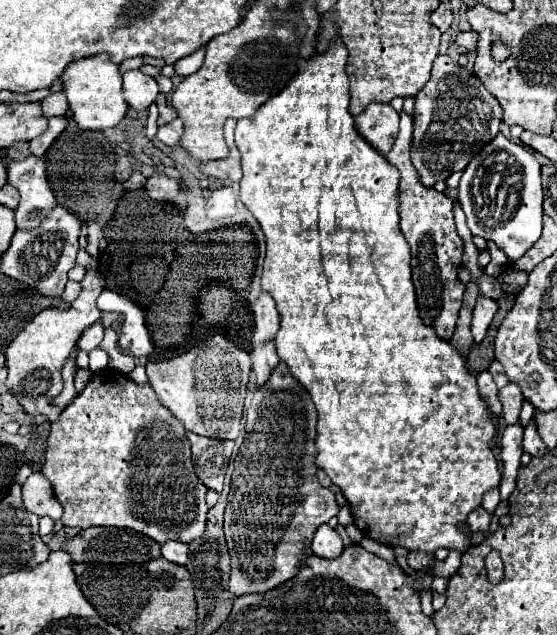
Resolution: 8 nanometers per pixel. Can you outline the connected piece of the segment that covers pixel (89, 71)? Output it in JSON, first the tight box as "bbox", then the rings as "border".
{"bbox":[60,55,128,131],"border":[[[96,55],[70,63],[60,75],[60,81],[64,85],[62,91],[68,99],[72,117],[80,129],[100,131],[114,127],[124,119],[128,103],[122,97],[122,73],[118,71],[118,65],[108,59],[108,55]]]}

